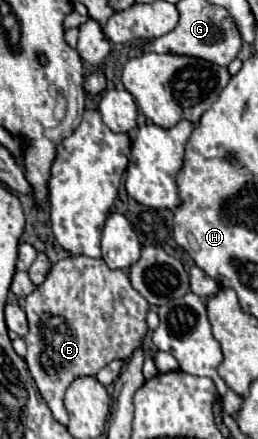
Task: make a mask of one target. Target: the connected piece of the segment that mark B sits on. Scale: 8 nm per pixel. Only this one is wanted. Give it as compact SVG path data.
M86 255L66 257L52 265L46 281L24 299L24 311L28 315L30 325L30 331L24 337L28 345L28 353L24 359L36 381L38 391L46 399L58 423L68 423L68 413L64 409L64 393L76 377L96 375L114 359L130 359L134 349L142 343L142 339L148 333L148 325L144 319L148 307L148 301L132 289L128 273L124 269L110 269L102 259L92 259Z

